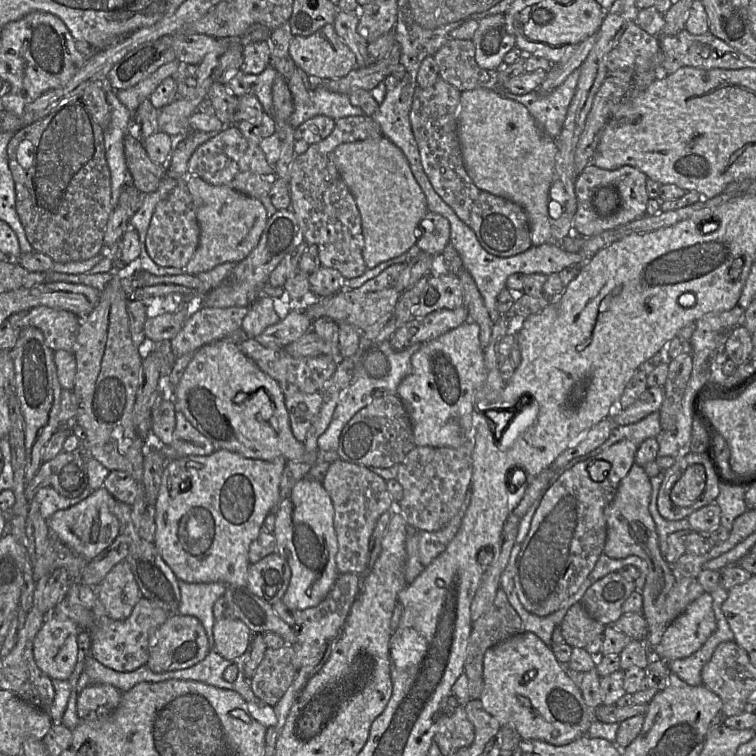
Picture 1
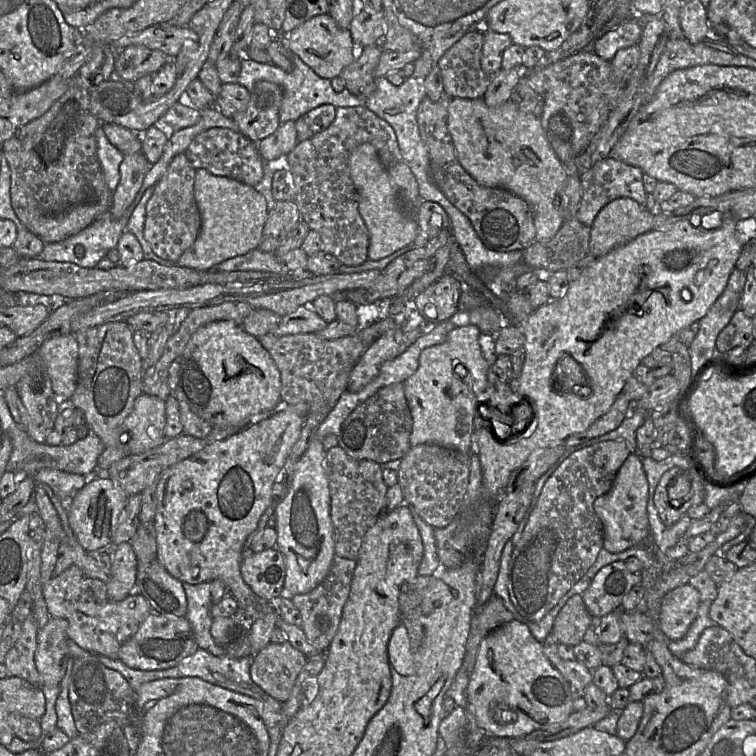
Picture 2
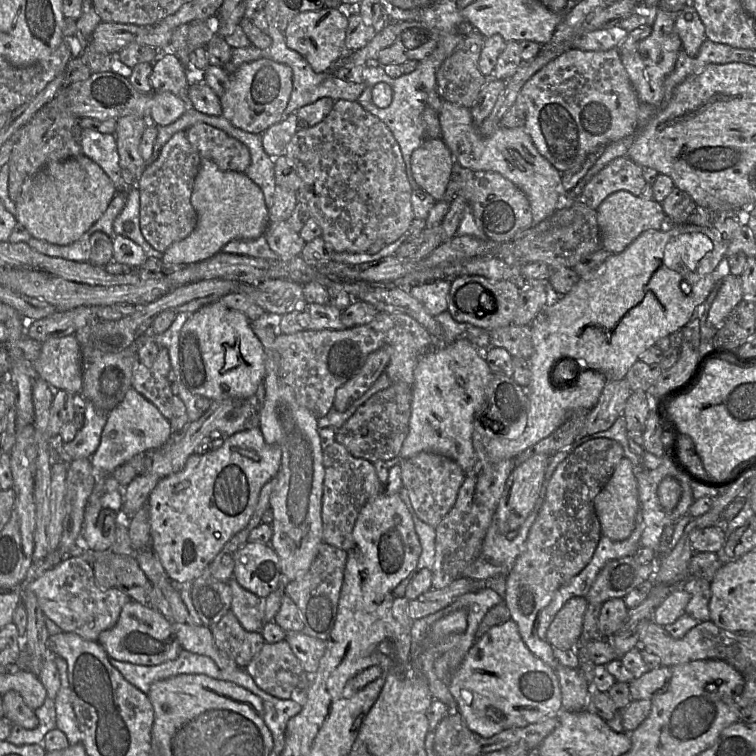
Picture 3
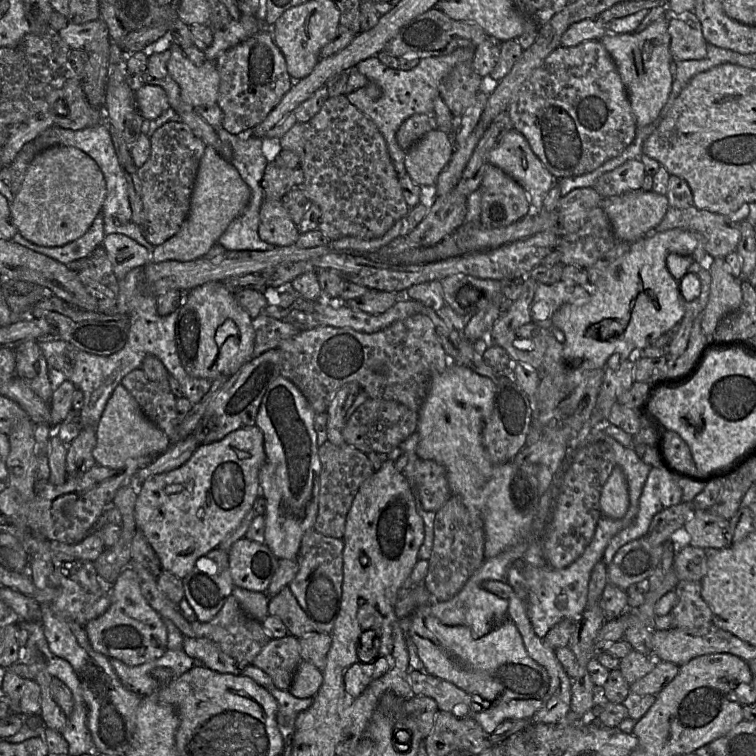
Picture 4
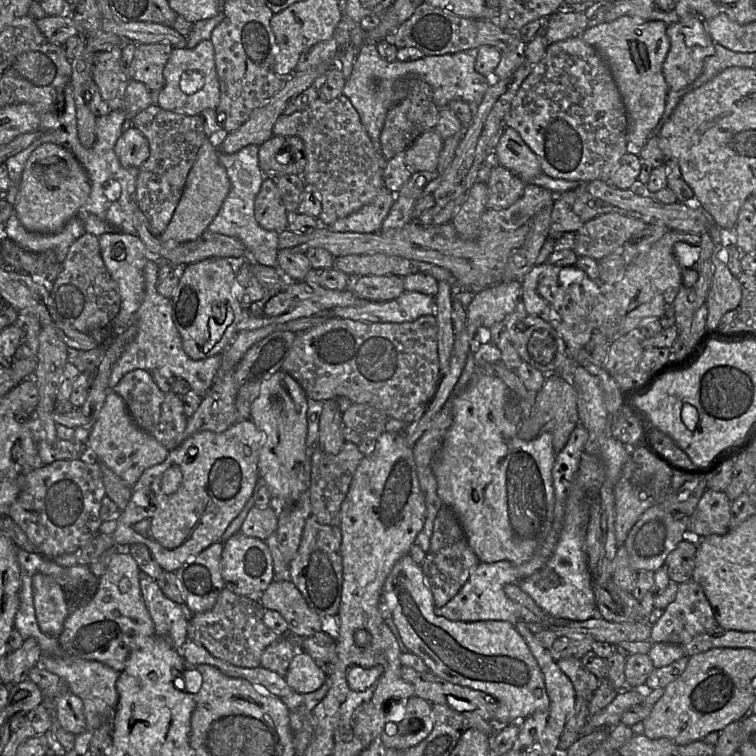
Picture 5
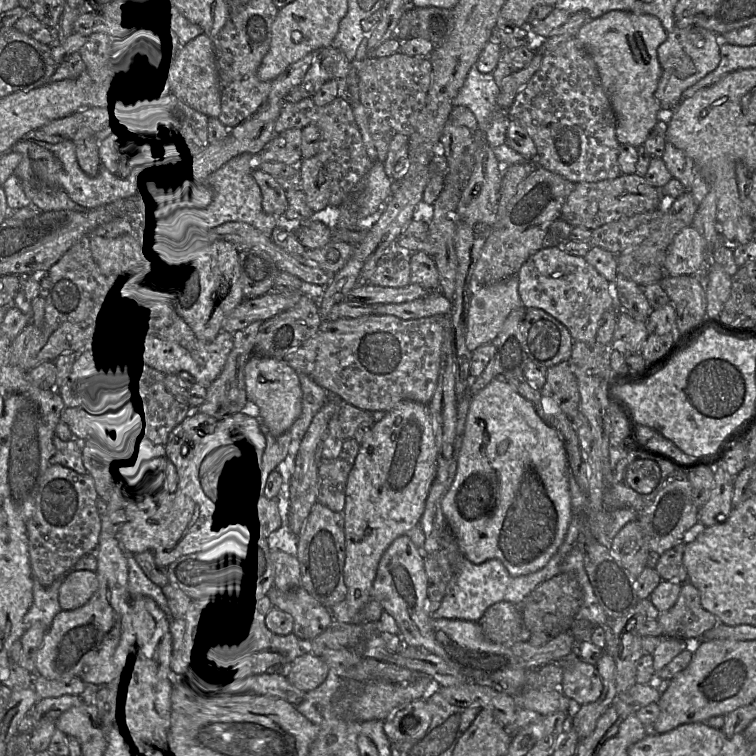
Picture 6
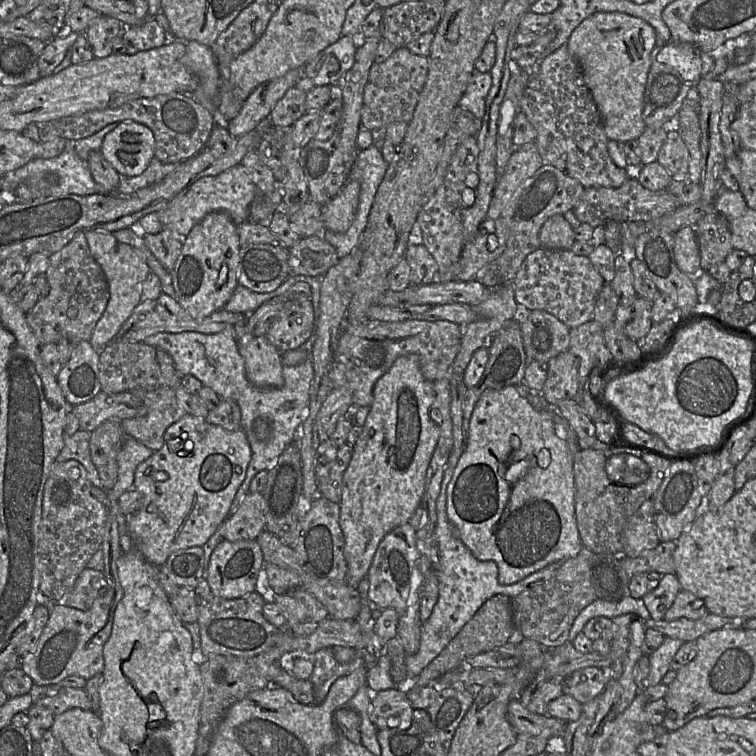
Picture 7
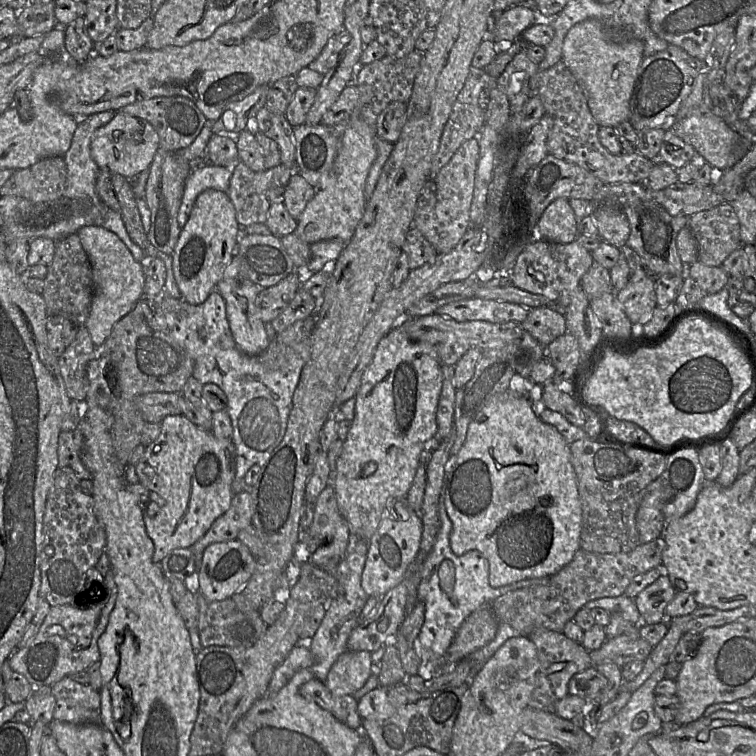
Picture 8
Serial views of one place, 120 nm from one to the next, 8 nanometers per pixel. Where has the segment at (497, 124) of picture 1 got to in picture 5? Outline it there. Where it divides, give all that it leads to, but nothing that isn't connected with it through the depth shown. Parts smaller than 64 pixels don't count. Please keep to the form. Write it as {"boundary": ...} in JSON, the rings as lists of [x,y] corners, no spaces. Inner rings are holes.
{"boundary":[[[505,127],[494,151],[495,161],[525,184],[543,173],[537,156],[513,128]]]}

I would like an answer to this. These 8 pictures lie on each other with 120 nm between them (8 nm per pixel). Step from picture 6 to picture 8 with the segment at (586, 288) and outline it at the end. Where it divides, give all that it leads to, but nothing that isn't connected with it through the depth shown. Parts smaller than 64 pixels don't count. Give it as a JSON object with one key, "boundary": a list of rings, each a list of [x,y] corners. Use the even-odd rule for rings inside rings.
{"boundary":[[[540,238],[530,241],[518,256],[515,266],[509,274],[511,285],[526,292],[542,295],[546,297],[551,306],[557,312],[562,312],[565,316],[565,309],[569,306],[573,291],[581,285],[582,276],[589,270],[594,263],[592,255],[584,249],[576,240],[568,244],[556,244]]]}

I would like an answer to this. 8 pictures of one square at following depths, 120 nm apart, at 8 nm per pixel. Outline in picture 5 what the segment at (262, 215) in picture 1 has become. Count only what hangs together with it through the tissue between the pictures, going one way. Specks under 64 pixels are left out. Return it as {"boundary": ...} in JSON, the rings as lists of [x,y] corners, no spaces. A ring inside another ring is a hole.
{"boundary":[[[206,136],[199,149],[194,165],[189,171],[182,196],[168,224],[166,230],[161,234],[161,240],[165,245],[177,245],[199,238],[207,231],[209,224],[219,212],[231,183],[225,167],[219,160],[219,150]]]}

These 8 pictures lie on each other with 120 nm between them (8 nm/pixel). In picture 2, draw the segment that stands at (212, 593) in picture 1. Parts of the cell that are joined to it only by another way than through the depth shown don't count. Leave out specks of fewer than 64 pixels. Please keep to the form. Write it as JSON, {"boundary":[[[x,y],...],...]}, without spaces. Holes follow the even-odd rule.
{"boundary":[[[211,582],[196,585],[182,583],[182,586],[187,600],[185,617],[192,626],[198,647],[215,656],[223,656],[225,654],[224,647],[218,645],[210,633],[213,620],[210,614]]]}

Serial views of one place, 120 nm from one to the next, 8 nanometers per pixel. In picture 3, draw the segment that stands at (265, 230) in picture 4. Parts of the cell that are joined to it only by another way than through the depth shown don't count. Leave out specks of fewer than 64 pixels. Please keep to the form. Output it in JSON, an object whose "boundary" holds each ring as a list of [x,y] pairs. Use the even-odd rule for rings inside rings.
{"boundary":[[[286,221],[270,222],[264,233],[270,249],[280,260],[289,261],[300,256],[305,245],[300,235],[289,228]]]}

